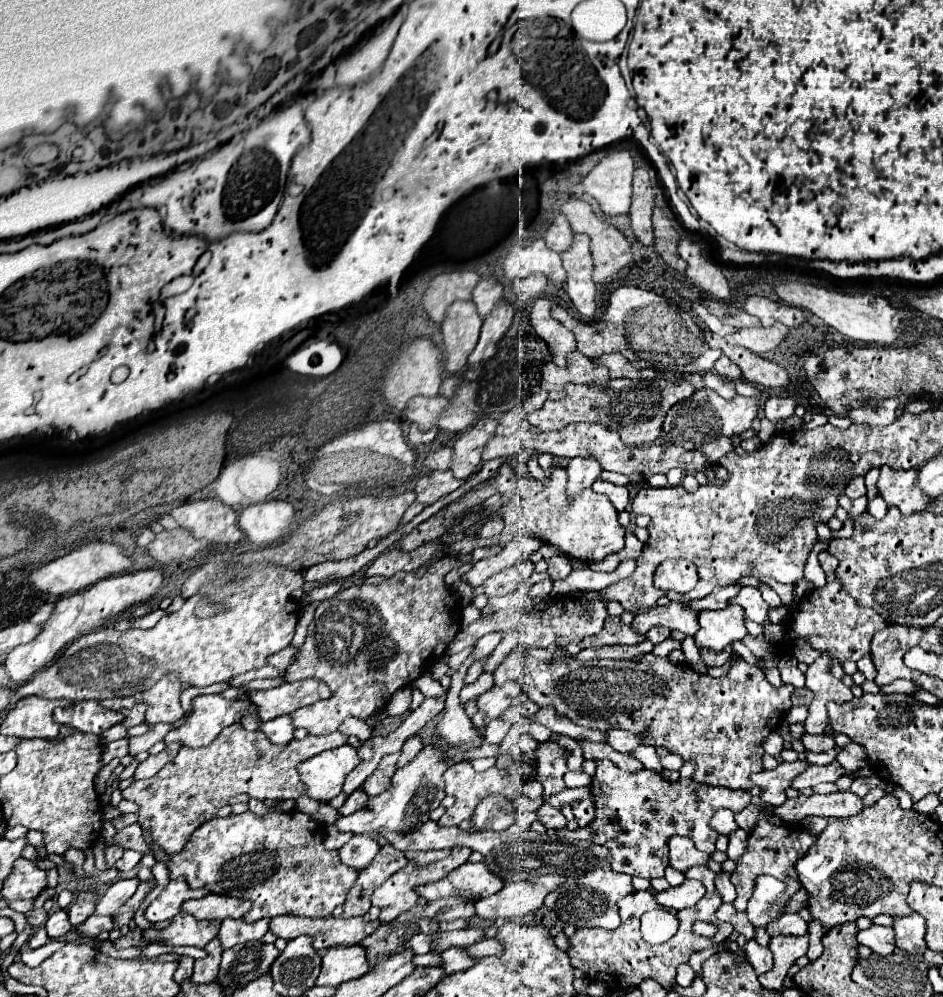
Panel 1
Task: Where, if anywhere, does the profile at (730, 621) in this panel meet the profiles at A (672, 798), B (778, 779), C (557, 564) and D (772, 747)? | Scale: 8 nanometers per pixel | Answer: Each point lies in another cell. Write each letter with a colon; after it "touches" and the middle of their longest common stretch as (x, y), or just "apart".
A: apart
B: apart
C: apart
D: apart

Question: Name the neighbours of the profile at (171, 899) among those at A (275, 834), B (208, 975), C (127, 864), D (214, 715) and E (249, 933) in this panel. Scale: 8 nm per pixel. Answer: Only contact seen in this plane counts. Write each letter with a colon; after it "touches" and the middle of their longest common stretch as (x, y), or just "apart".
A: touches (185, 881)
B: apart
C: apart
D: apart
E: apart

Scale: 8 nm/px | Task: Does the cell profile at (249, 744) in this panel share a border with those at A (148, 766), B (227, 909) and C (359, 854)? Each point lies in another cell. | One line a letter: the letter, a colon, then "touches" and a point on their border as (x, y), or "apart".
A: touches (161, 768)
B: apart
C: apart

